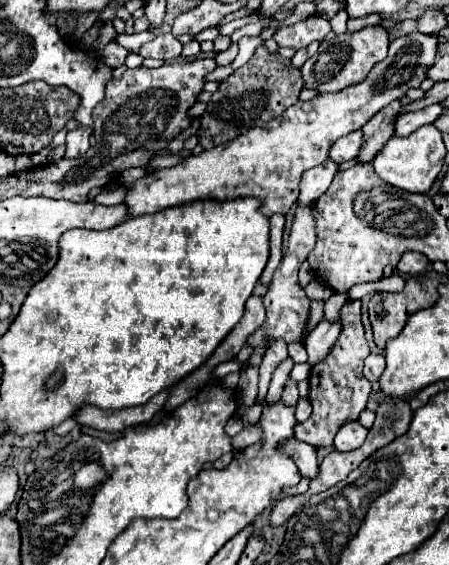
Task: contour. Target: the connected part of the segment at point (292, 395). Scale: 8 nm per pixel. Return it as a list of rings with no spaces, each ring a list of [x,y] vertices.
[[[288,382],[286,384],[286,388],[284,388],[284,394],[282,394],[282,402],[286,404],[286,406],[296,406],[298,404],[298,400],[300,400],[300,396],[298,396],[298,388],[296,388],[296,382]]]

